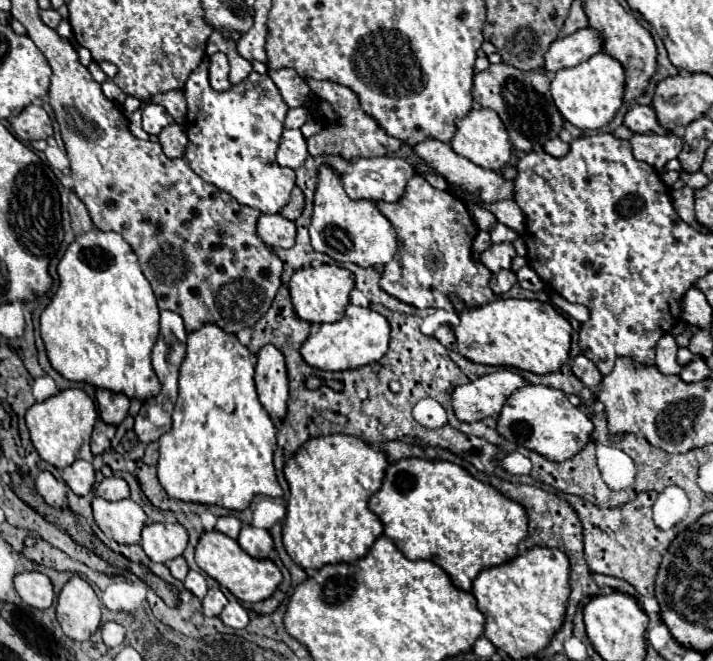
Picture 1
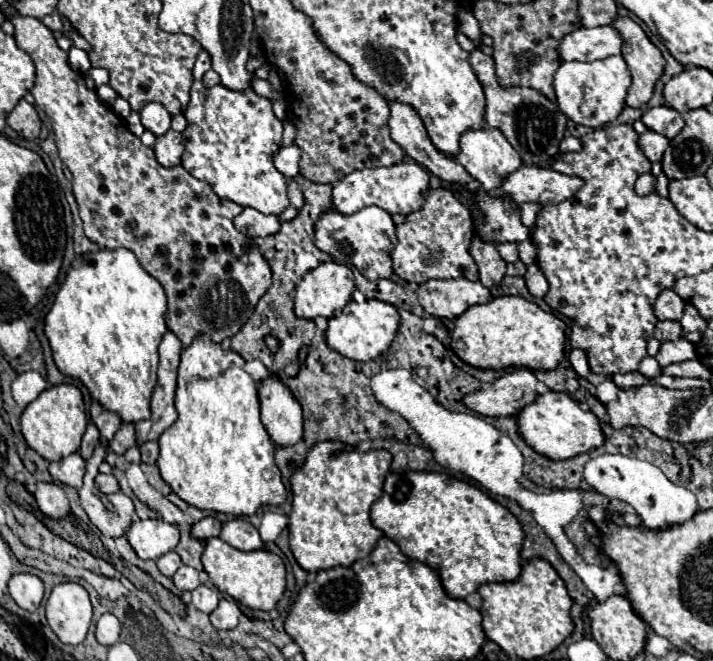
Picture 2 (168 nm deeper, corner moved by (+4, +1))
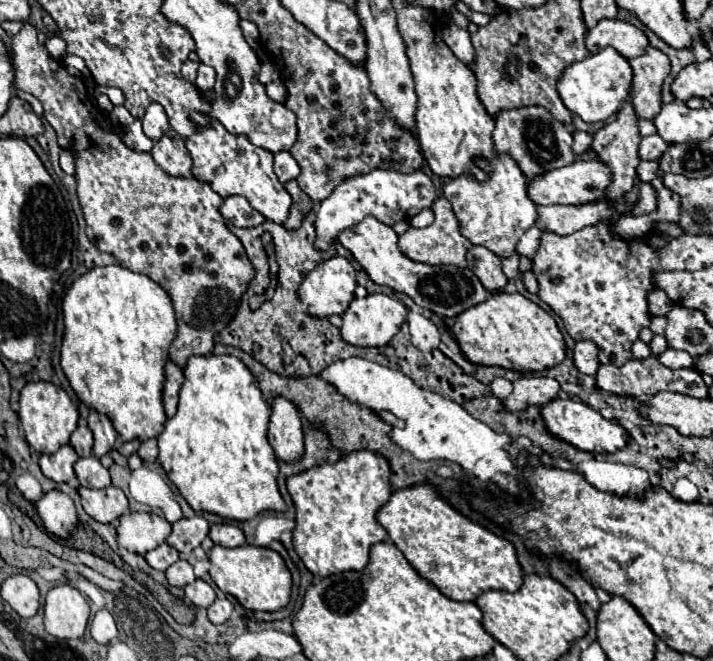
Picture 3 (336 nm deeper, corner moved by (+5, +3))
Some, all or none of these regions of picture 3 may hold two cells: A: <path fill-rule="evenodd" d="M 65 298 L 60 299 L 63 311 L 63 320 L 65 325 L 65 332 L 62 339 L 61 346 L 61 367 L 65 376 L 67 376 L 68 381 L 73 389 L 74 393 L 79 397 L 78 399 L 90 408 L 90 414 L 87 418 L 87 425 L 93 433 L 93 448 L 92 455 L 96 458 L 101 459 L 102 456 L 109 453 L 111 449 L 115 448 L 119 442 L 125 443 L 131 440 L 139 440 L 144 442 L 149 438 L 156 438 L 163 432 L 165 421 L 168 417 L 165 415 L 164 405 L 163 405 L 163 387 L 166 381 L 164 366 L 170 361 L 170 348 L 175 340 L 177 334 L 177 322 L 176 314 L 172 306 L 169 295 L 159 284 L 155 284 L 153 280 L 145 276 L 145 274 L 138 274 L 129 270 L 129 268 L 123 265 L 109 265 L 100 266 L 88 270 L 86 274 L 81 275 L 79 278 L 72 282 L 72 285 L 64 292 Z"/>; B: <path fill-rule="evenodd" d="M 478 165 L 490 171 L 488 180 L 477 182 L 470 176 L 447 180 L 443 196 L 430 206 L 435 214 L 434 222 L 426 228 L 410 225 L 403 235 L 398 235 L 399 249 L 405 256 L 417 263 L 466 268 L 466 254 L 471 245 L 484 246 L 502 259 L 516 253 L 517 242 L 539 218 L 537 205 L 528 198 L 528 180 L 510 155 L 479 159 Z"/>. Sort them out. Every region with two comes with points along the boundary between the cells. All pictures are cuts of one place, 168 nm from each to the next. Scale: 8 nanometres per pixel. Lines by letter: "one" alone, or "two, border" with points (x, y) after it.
A: two, border (90, 410), (95, 409), (110, 420), (117, 432), (119, 441)
B: two, border (442, 196), (450, 204), (452, 212), (458, 221), (460, 233), (471, 244)

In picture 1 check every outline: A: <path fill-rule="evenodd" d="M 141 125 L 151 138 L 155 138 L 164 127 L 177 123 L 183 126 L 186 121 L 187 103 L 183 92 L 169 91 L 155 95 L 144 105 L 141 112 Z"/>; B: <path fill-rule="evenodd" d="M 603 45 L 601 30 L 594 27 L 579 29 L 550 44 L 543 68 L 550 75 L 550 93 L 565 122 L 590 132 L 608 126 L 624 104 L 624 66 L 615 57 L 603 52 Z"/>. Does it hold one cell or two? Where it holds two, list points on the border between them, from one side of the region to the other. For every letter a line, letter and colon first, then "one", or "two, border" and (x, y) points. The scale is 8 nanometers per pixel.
A: two, border (151, 102), (154, 101), (161, 104), (175, 122)
B: two, border (602, 52), (596, 53), (575, 66), (559, 68), (550, 75)

